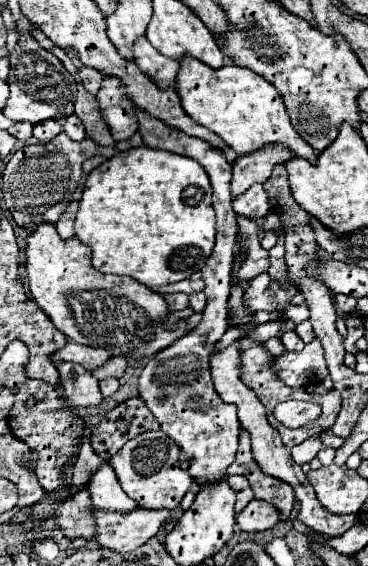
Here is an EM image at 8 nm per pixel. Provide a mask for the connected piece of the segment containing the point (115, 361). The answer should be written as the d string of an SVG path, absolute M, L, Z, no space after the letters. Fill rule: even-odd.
M111 358L107 364L103 364L101 368L97 368L95 372L93 372L93 376L97 378L97 380L103 380L103 378L121 378L123 374L125 374L125 370L127 370L127 358Z

